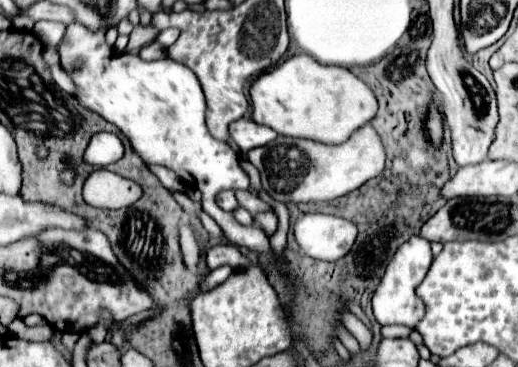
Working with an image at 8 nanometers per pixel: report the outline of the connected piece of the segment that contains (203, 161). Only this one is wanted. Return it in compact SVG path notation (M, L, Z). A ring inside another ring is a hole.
M73 23L65 29L65 43L59 47L61 67L73 79L77 91L77 101L99 113L105 121L113 123L131 143L133 151L147 165L163 165L175 171L187 185L193 185L203 195L203 211L209 213L223 229L225 237L233 245L245 245L255 249L261 255L261 263L271 271L269 281L279 293L283 305L291 299L291 289L285 285L285 279L273 269L273 259L269 255L269 239L277 229L275 213L259 213L255 217L257 225L245 227L233 219L231 213L225 213L217 207L215 195L223 189L247 189L249 177L237 163L237 153L225 143L209 135L205 125L205 95L197 75L169 57L159 61L141 61L133 53L117 53L105 41L106 29L96 32L81 23ZM79 61L79 65L77 65Z

